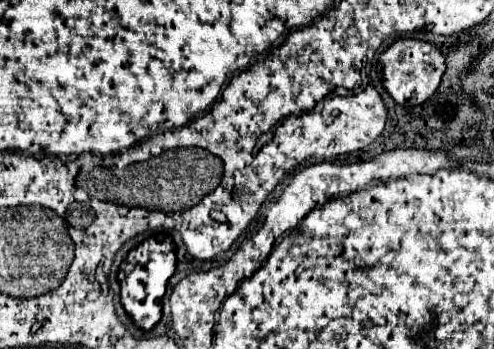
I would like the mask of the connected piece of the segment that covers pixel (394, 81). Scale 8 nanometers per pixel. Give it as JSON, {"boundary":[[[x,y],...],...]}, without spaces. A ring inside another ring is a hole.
{"boundary":[[[398,38],[386,52],[380,54],[380,62],[384,66],[384,88],[398,104],[422,104],[426,102],[438,88],[440,78],[446,70],[444,56],[440,48],[432,42],[416,40],[416,38]],[[432,66],[432,70],[428,70]]]}

